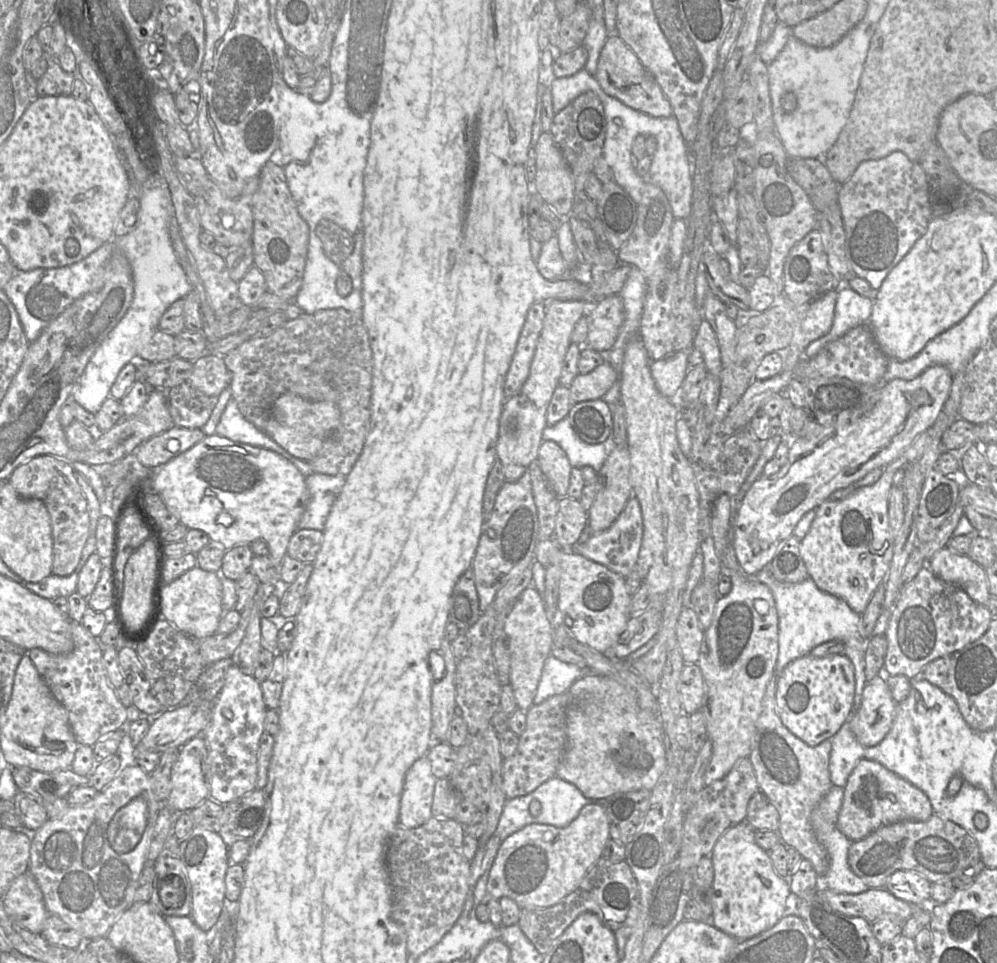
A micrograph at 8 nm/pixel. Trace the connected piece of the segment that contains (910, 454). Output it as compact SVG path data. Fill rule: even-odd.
M930 428L887 464L874 484L862 487L842 500L822 502L813 509L816 516L808 533L800 540L800 555L809 578L820 590L844 600L859 615L888 575L893 557L894 536L889 525L888 497L894 473L919 459L929 443Z

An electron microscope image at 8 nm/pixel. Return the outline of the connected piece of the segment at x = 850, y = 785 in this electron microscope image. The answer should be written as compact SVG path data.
M874 760L858 761L843 790L837 828L851 842L863 839L882 826L906 820L926 821L934 814L923 791Z

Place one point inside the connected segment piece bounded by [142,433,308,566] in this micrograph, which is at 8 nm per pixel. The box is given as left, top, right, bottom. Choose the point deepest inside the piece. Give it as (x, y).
(236, 493)

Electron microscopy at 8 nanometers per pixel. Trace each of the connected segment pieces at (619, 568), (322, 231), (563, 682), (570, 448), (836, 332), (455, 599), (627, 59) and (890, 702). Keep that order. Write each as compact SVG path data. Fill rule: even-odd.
M631 496L614 523L604 531L592 534L589 539L572 548L573 552L606 566L611 571L626 577L636 566L643 538L643 520L638 499Z
M321 220L316 228L325 254L336 264L343 263L354 251L355 236L330 220Z
M552 655L548 656L544 662L533 704L541 704L551 696L567 692L576 680L588 674L596 673L589 668L581 669Z
M567 417L553 425L547 425L542 440L551 440L566 452L572 467L589 465L598 473L602 468L610 448L604 443L589 444L579 438Z
M848 285L838 290L834 319L830 331L812 341L803 352L803 359L815 357L828 343L839 339L851 329L869 324L873 300L861 296Z
M471 567L459 577L452 590L448 622L455 623L461 631L467 631L477 622L481 613Z
M610 33L601 51L595 78L602 90L625 105L653 117L673 115L670 101L636 54L617 35Z
M875 676L867 682L860 707L846 720L856 740L865 747L880 743L892 727L896 705L885 676Z

